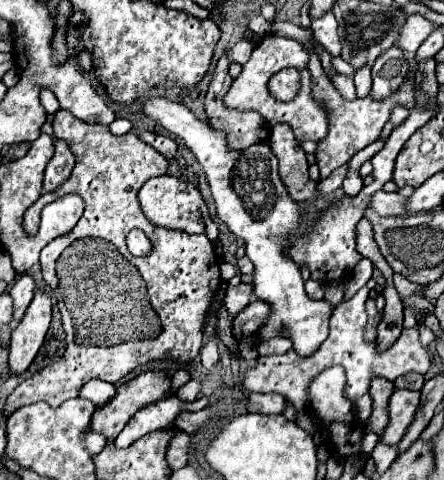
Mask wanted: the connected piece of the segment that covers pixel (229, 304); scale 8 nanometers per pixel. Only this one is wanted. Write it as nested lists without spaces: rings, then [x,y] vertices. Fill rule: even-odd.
[[[237,284],[237,286],[229,286],[225,292],[225,308],[229,310],[229,314],[239,314],[253,296],[253,284]]]

